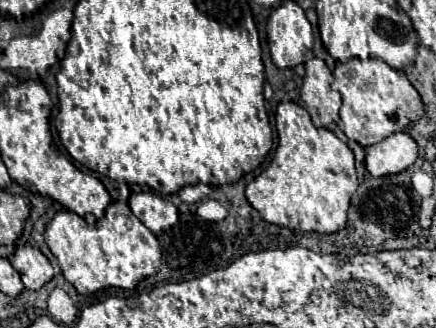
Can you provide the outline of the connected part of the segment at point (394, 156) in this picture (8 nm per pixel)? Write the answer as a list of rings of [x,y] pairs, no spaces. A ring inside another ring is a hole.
[[[395,132],[379,144],[367,148],[365,168],[371,176],[381,178],[399,174],[417,160],[417,144],[407,132]]]

